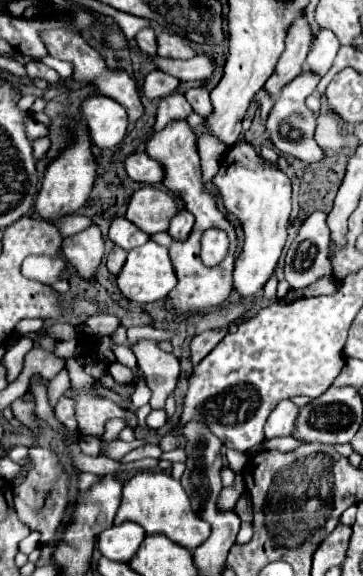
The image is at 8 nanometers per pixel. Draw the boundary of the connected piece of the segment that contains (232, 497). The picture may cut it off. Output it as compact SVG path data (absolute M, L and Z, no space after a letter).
M238 474L236 486L234 488L222 488L222 492L218 496L218 508L220 508L220 512L226 512L226 510L234 508L236 502L238 502L238 496L242 496L242 492L244 492L244 482L242 482L242 476Z

